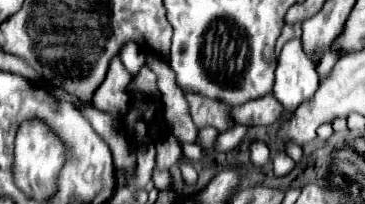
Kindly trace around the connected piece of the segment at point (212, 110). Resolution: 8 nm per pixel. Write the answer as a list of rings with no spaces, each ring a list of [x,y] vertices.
[[[187,92],[185,96],[189,100],[191,116],[197,128],[203,128],[209,124],[209,126],[215,126],[219,132],[223,132],[233,126],[229,120],[229,106],[225,102],[217,102],[213,98],[203,98],[203,96],[193,96]]]

